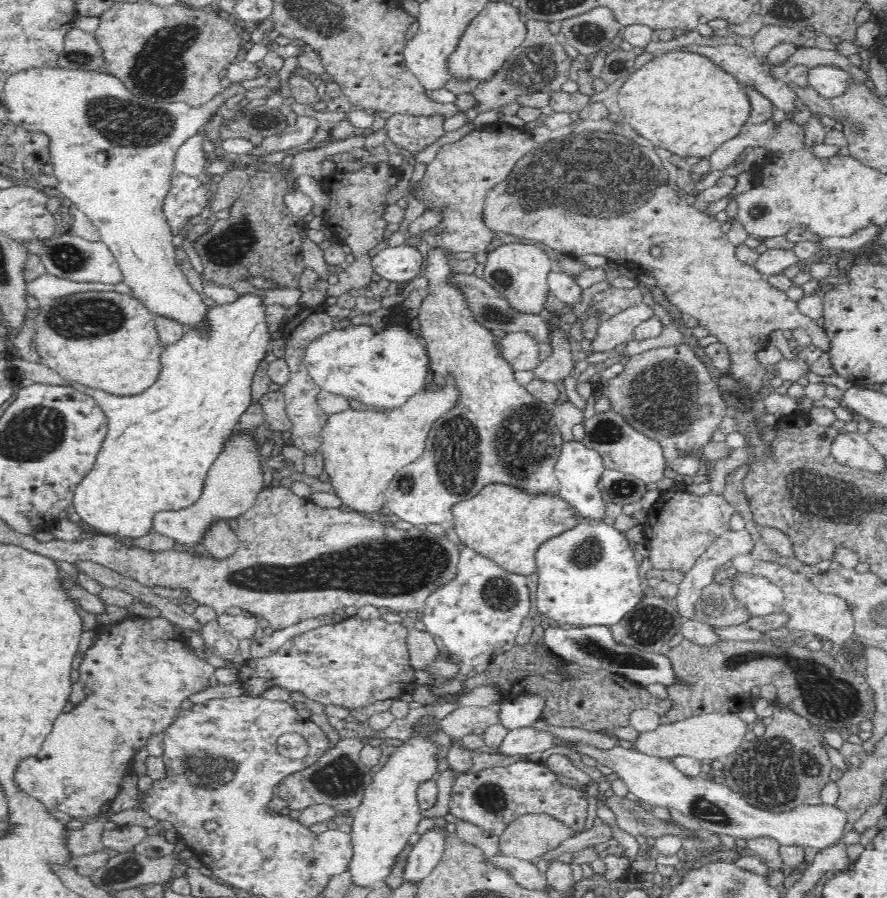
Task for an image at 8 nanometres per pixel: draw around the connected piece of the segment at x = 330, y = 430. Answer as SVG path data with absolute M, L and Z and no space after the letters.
M446 373L444 384L432 384L434 380L428 380L430 384L422 384L414 396L410 396L404 404L394 406L394 408L371 408L358 410L358 408L348 407L346 410L327 415L326 422L321 428L322 444L321 454L323 454L324 470L329 476L329 482L334 488L334 492L342 499L342 504L346 504L349 510L362 512L364 514L378 514L384 506L385 488L391 481L395 472L405 464L412 462L423 450L426 436L442 414L446 414L450 408L456 406L460 398L460 389L454 383L454 376Z

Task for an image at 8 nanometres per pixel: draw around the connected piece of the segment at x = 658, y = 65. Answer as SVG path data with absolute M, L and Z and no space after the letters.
M674 50L657 54L656 58L648 60L626 77L613 100L615 107L612 108L622 112L626 126L648 138L654 146L660 146L683 159L687 156L708 157L723 142L738 136L742 124L750 116L750 101L744 95L739 81L708 58L691 51Z

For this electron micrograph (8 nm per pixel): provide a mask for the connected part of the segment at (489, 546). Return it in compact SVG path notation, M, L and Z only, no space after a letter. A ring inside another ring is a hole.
M498 483L485 484L477 493L452 503L449 509L460 547L470 548L507 572L524 576L536 572L536 548L577 523L573 508L557 494L534 496Z

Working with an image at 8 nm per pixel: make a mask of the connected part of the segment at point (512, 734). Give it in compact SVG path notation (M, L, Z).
M518 727L506 731L502 740L494 747L487 750L491 754L533 754L544 752L558 746L558 739L549 732L542 732L532 727Z

